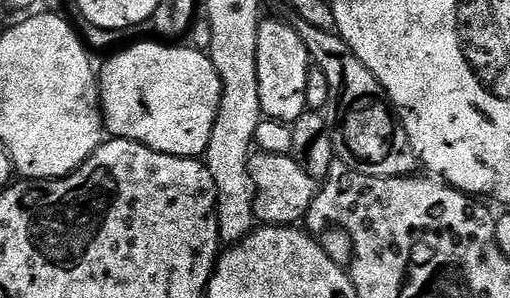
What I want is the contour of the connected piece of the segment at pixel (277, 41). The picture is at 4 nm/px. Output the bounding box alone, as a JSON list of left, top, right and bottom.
[256,20,311,123]

